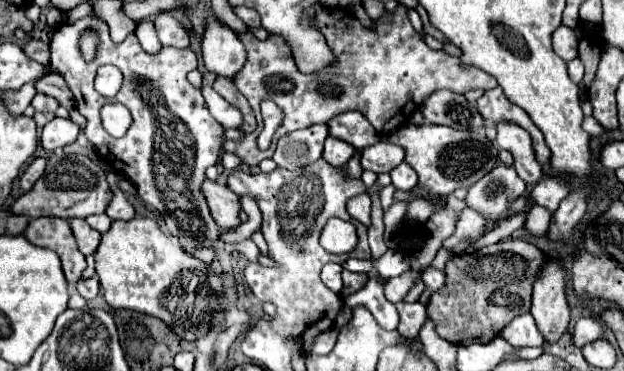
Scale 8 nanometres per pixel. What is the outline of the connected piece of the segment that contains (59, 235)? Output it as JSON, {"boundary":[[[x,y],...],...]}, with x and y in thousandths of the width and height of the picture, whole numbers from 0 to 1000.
{"boundary":[[[77,585],[54,590],[45,601],[38,639],[51,660],[74,666],[93,682],[106,757],[112,768],[119,768],[131,747],[131,730],[138,725],[138,698],[125,677],[112,601],[106,590],[90,590],[90,585],[87,590],[77,590]]]}

